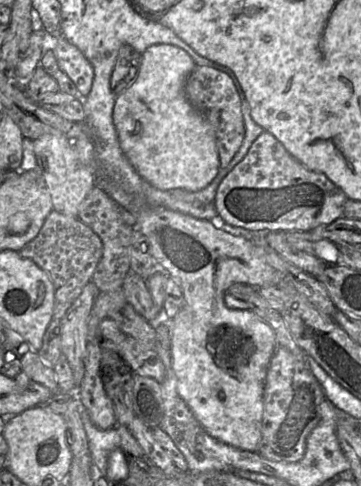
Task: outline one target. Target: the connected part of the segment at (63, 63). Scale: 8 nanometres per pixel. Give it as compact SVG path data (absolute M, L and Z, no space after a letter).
M62 35L53 50L59 68L73 81L79 96L85 98L91 90L94 70L89 60Z

